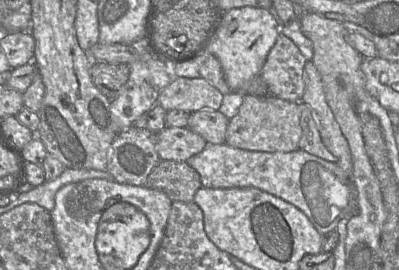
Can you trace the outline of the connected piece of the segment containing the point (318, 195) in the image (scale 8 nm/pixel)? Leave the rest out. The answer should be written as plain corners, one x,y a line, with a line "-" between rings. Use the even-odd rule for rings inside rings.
207,142
200,153
186,162
198,172
202,187
254,187
270,193
301,210
322,236
336,230
342,219
358,213
356,192
347,185
347,173
336,162
323,160
300,148
292,152
262,152

